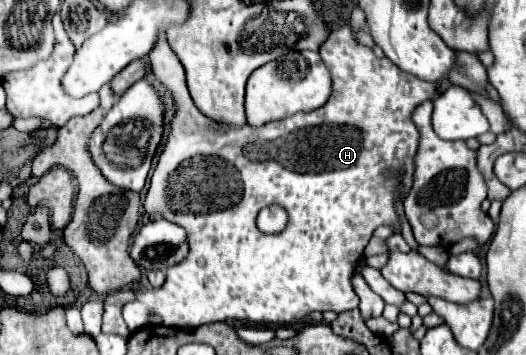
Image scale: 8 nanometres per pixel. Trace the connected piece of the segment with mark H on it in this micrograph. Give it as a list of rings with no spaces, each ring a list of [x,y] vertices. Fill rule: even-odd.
[[[346,25],[332,31],[320,47],[320,57],[332,71],[332,95],[326,105],[260,127],[252,127],[250,123],[232,127],[208,119],[194,107],[186,87],[184,69],[166,37],[160,35],[148,61],[162,85],[174,93],[178,113],[152,175],[144,207],[148,213],[184,227],[190,253],[184,263],[168,267],[166,281],[160,289],[138,291],[136,301],[124,305],[122,313],[130,333],[148,325],[150,315],[161,317],[166,327],[196,329],[206,323],[228,319],[284,325],[302,321],[314,311],[342,313],[358,307],[352,289],[354,267],[362,259],[364,247],[376,227],[386,225],[392,227],[394,233],[400,233],[402,229],[396,201],[398,195],[400,199],[406,199],[412,189],[414,157],[420,143],[412,113],[420,103],[434,99],[436,87],[406,75],[388,57],[376,57],[374,51],[362,45]],[[266,205],[280,205],[290,213],[290,223],[286,225],[284,235],[264,235],[256,227],[256,215]]]

